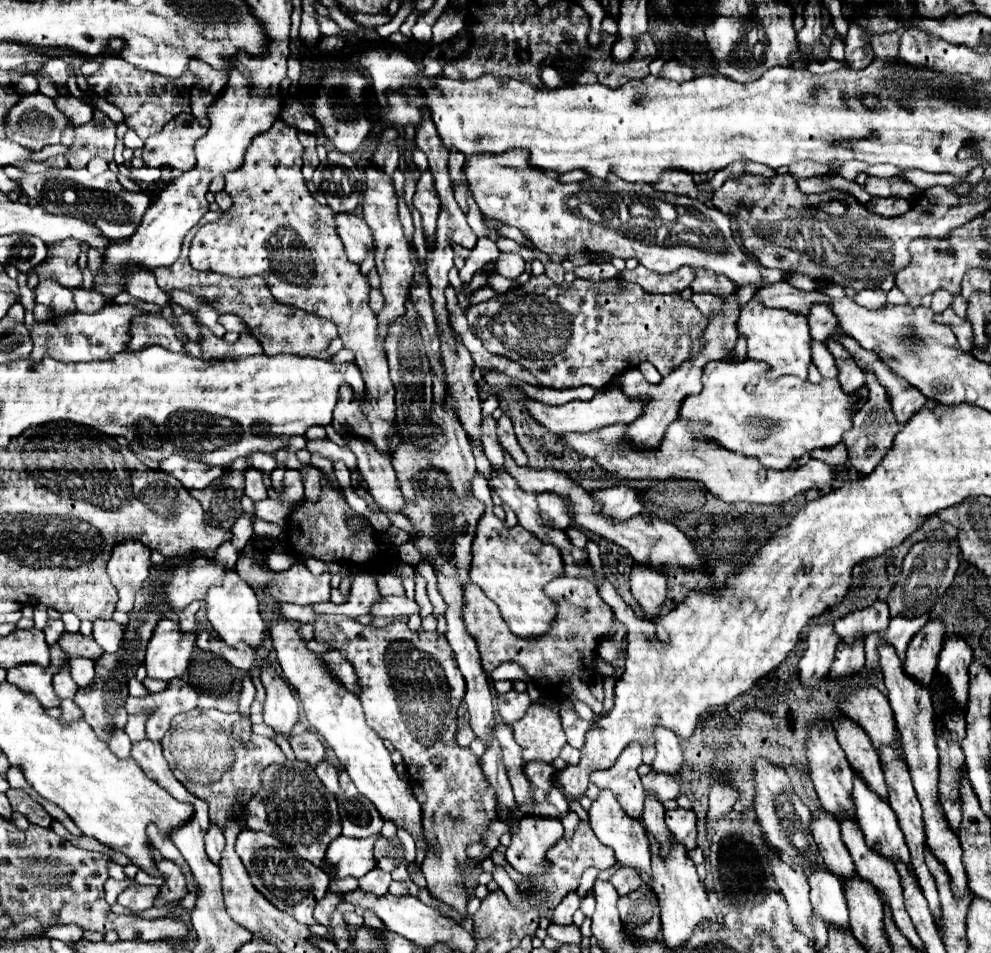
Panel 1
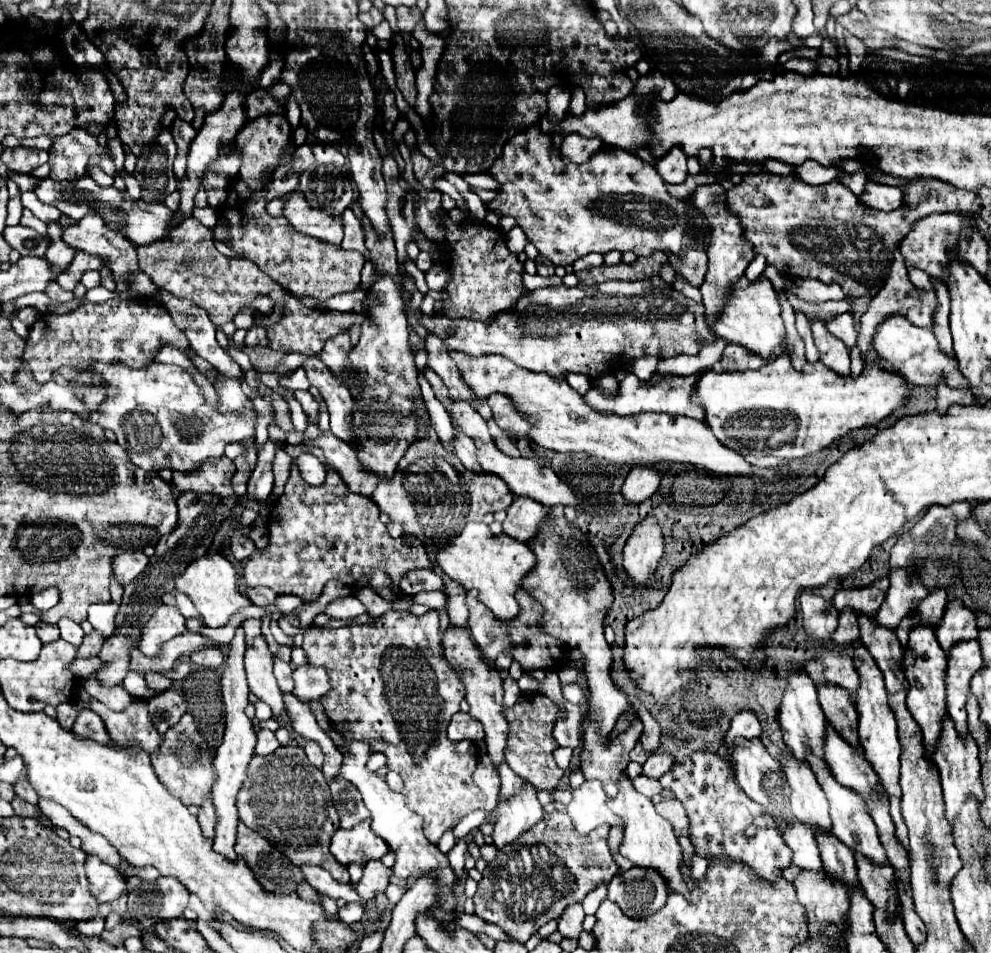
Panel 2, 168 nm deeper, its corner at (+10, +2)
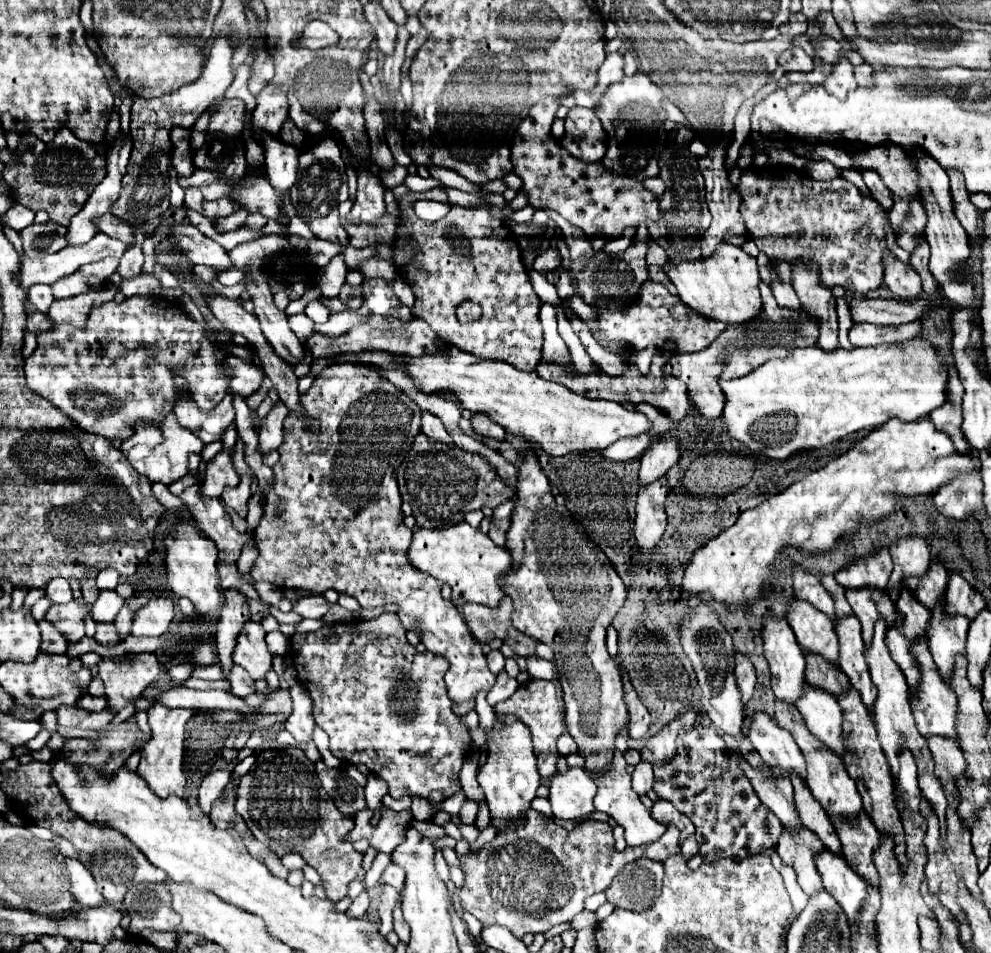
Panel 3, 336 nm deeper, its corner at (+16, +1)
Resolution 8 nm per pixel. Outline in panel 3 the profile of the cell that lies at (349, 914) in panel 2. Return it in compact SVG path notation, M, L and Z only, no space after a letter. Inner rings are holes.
M362 891L362 893L352 901L352 905L350 905L350 909L346 911L346 915L348 915L348 917L354 917L354 919L360 919L360 917L364 917L368 905L370 905L370 897L368 897L366 891Z

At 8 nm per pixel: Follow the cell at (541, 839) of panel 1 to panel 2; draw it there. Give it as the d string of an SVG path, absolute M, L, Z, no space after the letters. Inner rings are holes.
M526 784L522 794L514 794L514 798L508 798L496 806L496 822L492 832L494 846L508 846L514 838L530 830L542 818L542 814L544 810L536 798L536 788Z

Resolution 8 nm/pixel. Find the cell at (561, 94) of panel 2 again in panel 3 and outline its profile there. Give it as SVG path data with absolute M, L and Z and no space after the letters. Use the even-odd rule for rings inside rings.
M544 97L518 125L510 143L512 171L524 183L520 193L526 195L528 207L560 213L566 221L580 227L588 239L594 235L618 239L624 235L626 227L636 227L640 221L648 219L658 221L658 199L654 193L642 187L642 181L632 179L630 175L618 175L606 169L602 163L584 163L580 159L572 159L572 155L560 147L550 133L558 107L560 99Z

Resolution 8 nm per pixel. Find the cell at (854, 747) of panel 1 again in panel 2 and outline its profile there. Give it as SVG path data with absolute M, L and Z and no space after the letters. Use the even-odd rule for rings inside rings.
M818 686L818 700L826 714L826 720L850 742L858 744L858 712L854 702L850 702L850 694L840 686Z

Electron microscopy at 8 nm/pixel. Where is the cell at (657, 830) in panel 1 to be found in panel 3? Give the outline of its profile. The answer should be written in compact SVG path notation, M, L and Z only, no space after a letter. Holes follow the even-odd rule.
M640 761L632 773L632 787L638 795L646 795L652 789L652 765Z

